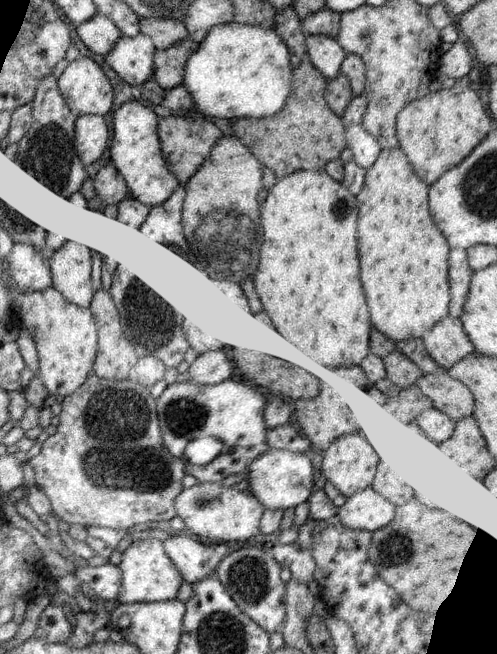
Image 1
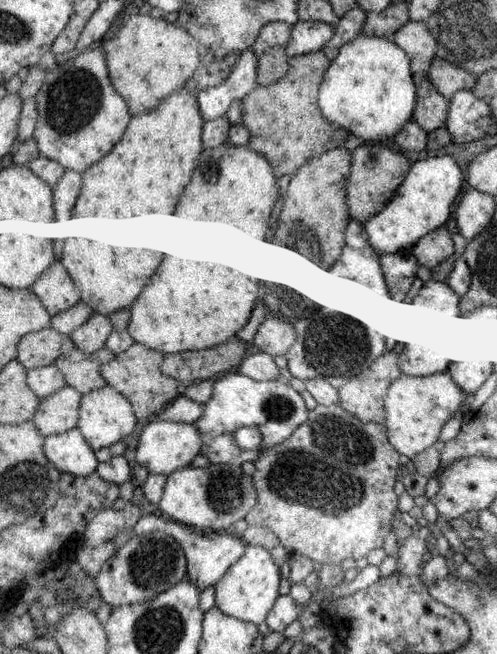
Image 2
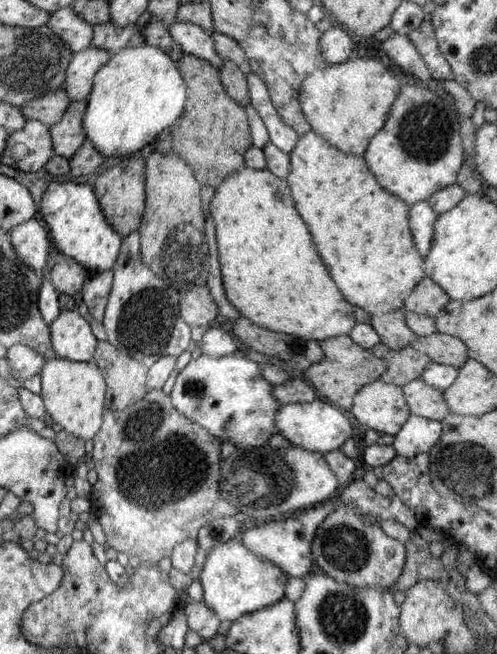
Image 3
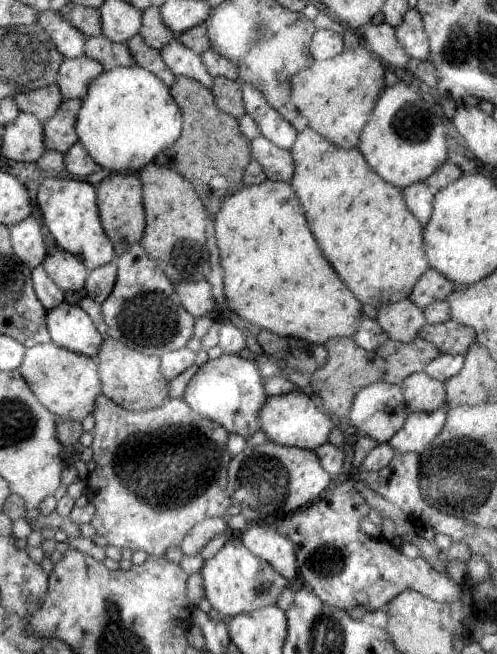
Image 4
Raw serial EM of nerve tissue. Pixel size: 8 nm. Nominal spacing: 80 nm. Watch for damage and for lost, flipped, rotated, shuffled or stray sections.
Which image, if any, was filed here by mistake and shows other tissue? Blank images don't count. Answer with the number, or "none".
none

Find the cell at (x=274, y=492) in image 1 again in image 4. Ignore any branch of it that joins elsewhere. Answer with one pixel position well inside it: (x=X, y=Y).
(x=292, y=420)

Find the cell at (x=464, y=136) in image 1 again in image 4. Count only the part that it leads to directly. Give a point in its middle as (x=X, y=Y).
(x=337, y=97)

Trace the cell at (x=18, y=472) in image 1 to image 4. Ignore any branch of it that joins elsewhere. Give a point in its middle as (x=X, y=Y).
(x=131, y=624)

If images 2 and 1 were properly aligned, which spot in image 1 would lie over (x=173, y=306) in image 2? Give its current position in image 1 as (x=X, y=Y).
(x=332, y=314)

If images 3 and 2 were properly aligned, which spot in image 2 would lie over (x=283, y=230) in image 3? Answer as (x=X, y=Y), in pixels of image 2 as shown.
(x=203, y=211)

